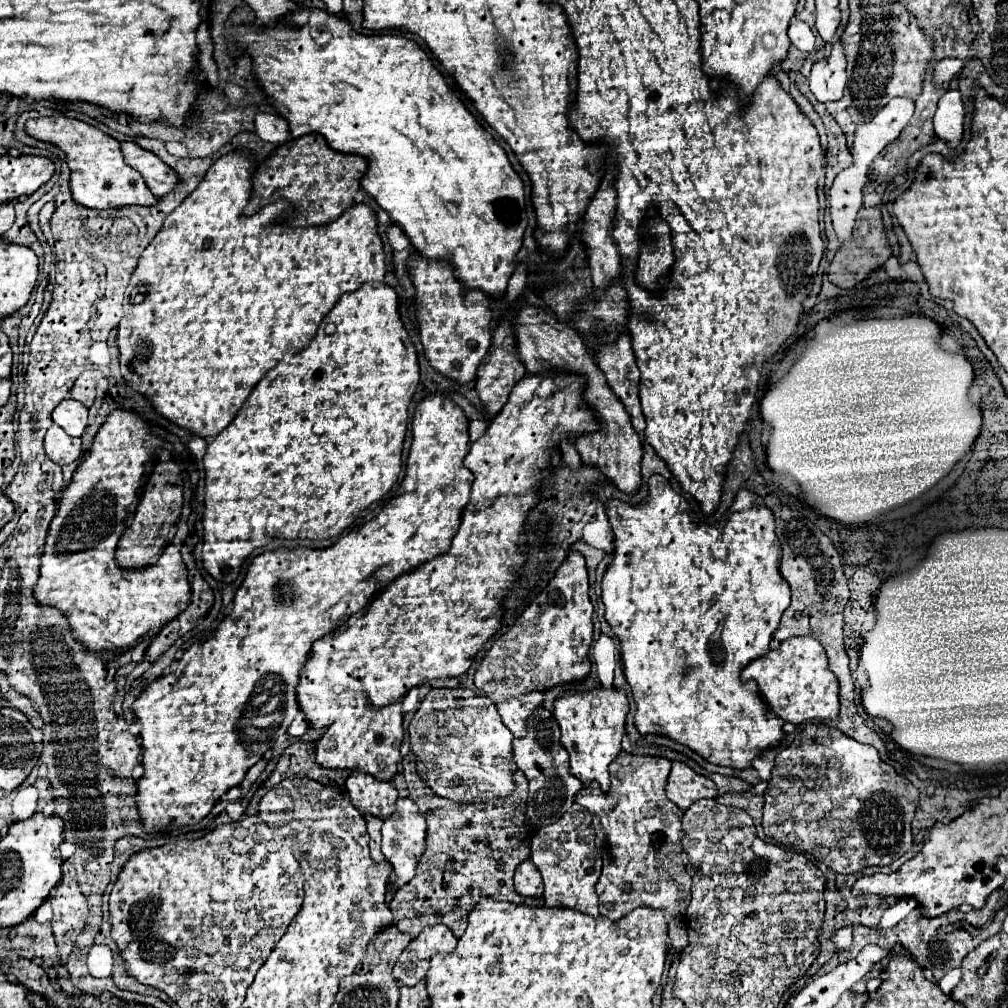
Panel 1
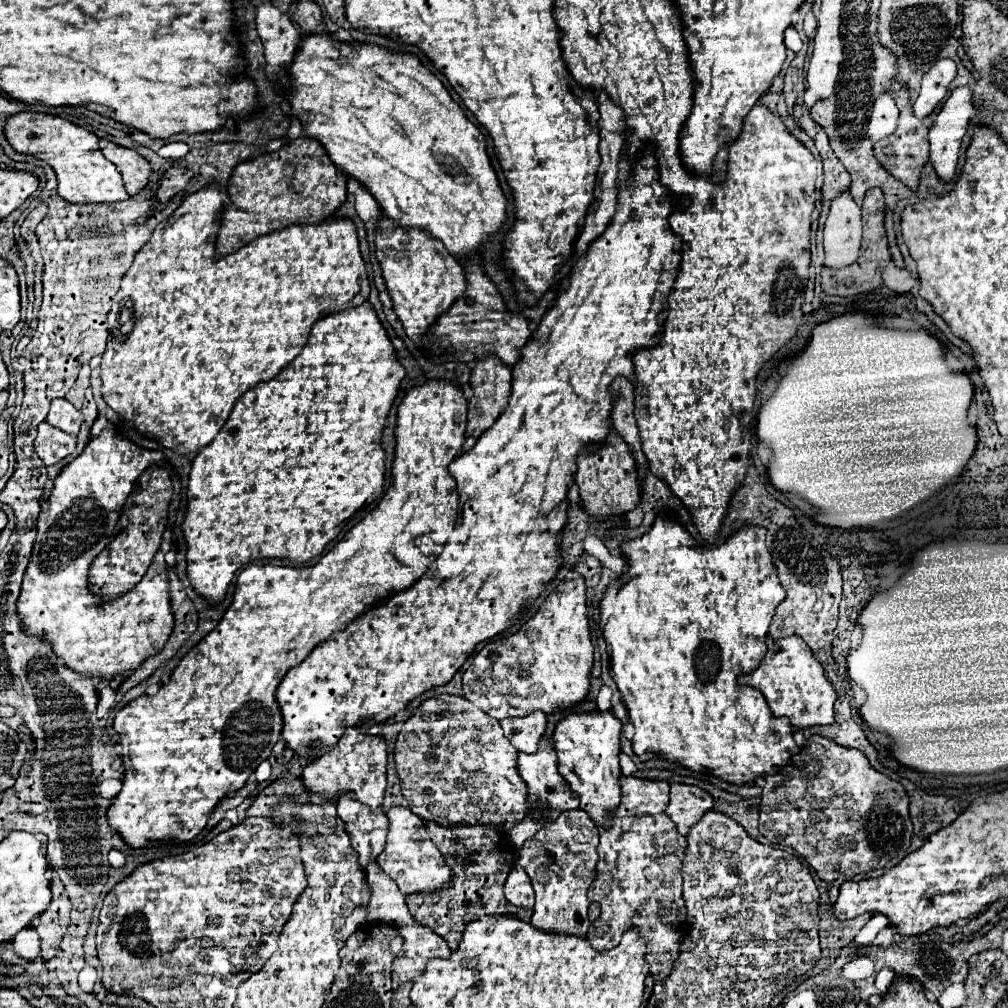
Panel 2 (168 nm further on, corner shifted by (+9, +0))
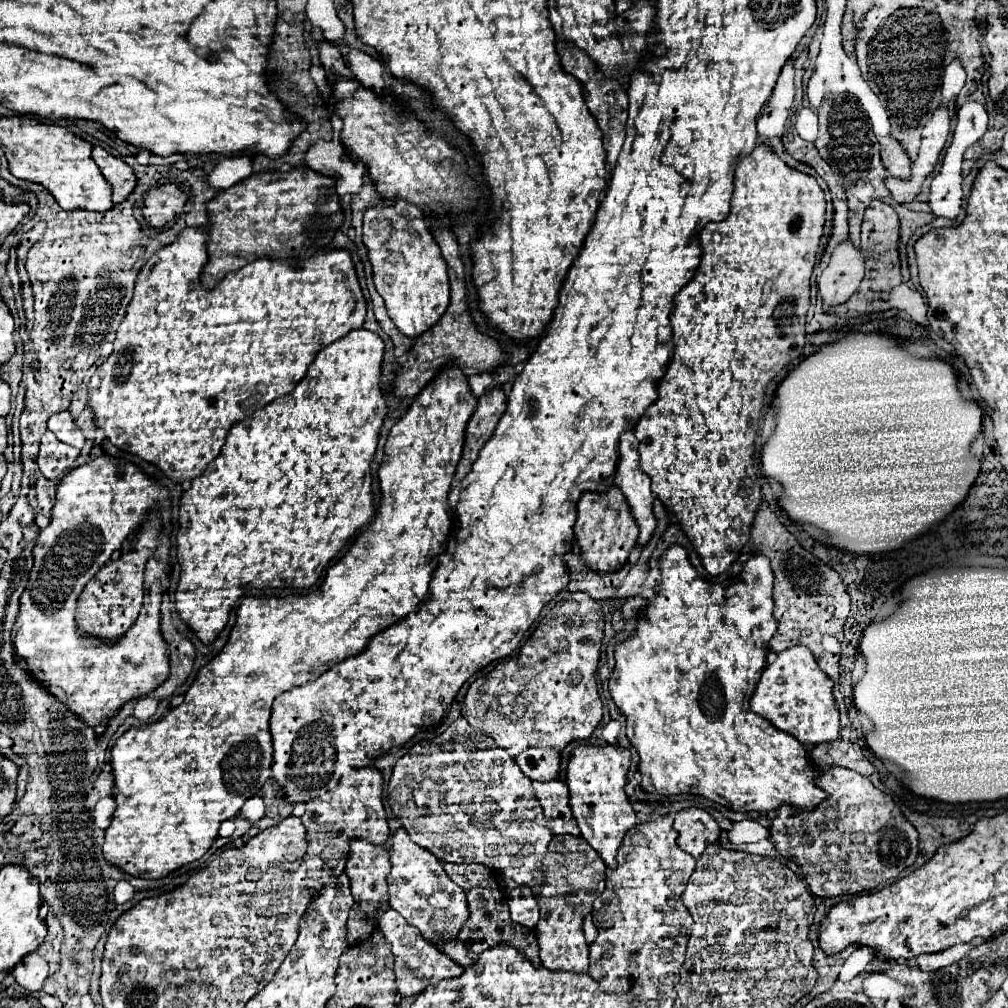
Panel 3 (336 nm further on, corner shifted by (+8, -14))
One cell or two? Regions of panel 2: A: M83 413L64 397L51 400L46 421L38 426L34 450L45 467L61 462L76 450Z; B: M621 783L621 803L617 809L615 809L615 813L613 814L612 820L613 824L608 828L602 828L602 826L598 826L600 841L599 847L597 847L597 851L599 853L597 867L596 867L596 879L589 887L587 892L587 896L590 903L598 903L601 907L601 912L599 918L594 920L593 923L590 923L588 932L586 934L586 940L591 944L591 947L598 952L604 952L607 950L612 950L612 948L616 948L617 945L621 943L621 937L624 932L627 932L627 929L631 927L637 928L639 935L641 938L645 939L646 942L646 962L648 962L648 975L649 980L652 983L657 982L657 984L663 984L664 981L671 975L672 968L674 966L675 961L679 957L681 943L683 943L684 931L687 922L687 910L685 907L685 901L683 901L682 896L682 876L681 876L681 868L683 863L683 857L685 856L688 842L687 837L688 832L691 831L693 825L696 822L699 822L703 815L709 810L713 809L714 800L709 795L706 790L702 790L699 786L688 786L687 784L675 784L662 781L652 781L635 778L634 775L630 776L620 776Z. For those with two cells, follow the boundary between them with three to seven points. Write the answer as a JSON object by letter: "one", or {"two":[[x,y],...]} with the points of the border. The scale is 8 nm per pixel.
{"A":{"two":[[46,420],[48,423],[76,437]]},"B":{"two":[[670,784],[669,799],[665,812],[674,823],[676,829],[685,836]]}}

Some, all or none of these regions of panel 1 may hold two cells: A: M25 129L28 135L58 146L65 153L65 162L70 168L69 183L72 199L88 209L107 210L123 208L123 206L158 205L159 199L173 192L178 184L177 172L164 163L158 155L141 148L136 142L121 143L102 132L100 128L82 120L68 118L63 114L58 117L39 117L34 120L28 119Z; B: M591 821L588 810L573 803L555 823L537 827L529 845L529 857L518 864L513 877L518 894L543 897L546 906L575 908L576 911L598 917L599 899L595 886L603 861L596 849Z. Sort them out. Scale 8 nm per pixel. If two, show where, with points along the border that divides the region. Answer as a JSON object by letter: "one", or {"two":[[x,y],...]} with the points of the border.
{"A":{"two":[[121,143],[120,148],[123,159],[143,177],[145,185],[158,199]]},"B":{"two":[[530,857],[530,861],[541,876],[543,896]]}}

